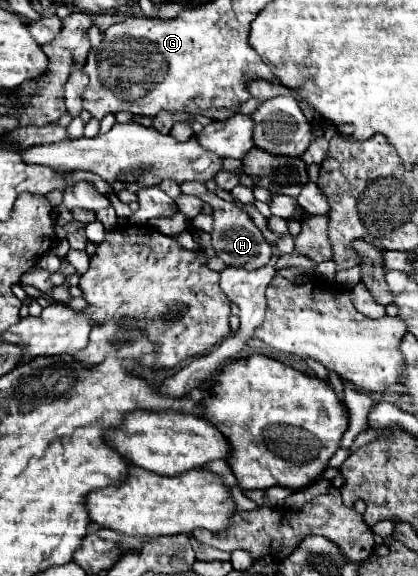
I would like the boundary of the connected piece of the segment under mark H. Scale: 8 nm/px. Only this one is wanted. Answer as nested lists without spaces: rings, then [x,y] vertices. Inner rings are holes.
[[[213,212],[213,216],[213,248],[223,262],[227,262],[229,266],[241,266],[251,270],[267,264],[267,260],[271,258],[271,248],[247,214]],[[239,216],[243,216],[243,224],[239,224]]]

